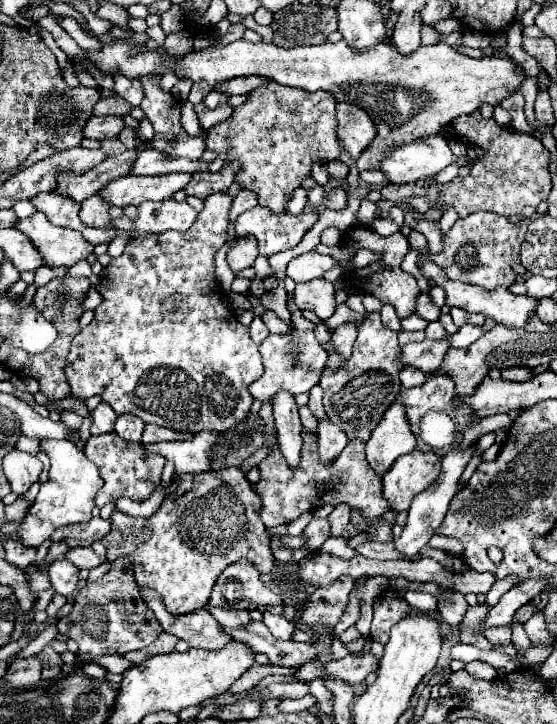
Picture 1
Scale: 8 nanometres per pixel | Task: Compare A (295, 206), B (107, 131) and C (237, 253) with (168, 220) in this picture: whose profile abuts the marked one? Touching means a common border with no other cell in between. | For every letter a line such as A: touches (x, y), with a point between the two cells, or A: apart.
A: apart
B: apart
C: apart

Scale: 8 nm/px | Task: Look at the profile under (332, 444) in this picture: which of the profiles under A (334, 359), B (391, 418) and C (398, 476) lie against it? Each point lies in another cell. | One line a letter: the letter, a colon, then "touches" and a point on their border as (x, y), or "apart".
A: touches (339, 427)
B: apart
C: apart

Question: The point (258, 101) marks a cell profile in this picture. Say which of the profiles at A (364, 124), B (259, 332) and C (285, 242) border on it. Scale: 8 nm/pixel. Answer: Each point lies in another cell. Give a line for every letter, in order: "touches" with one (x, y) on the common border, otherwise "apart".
A: touches (336, 126)
B: apart
C: touches (271, 210)

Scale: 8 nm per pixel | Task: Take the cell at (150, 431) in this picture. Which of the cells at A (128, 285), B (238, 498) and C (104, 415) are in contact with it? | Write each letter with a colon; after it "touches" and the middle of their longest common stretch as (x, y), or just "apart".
A: touches (169, 428)
B: apart
C: apart

